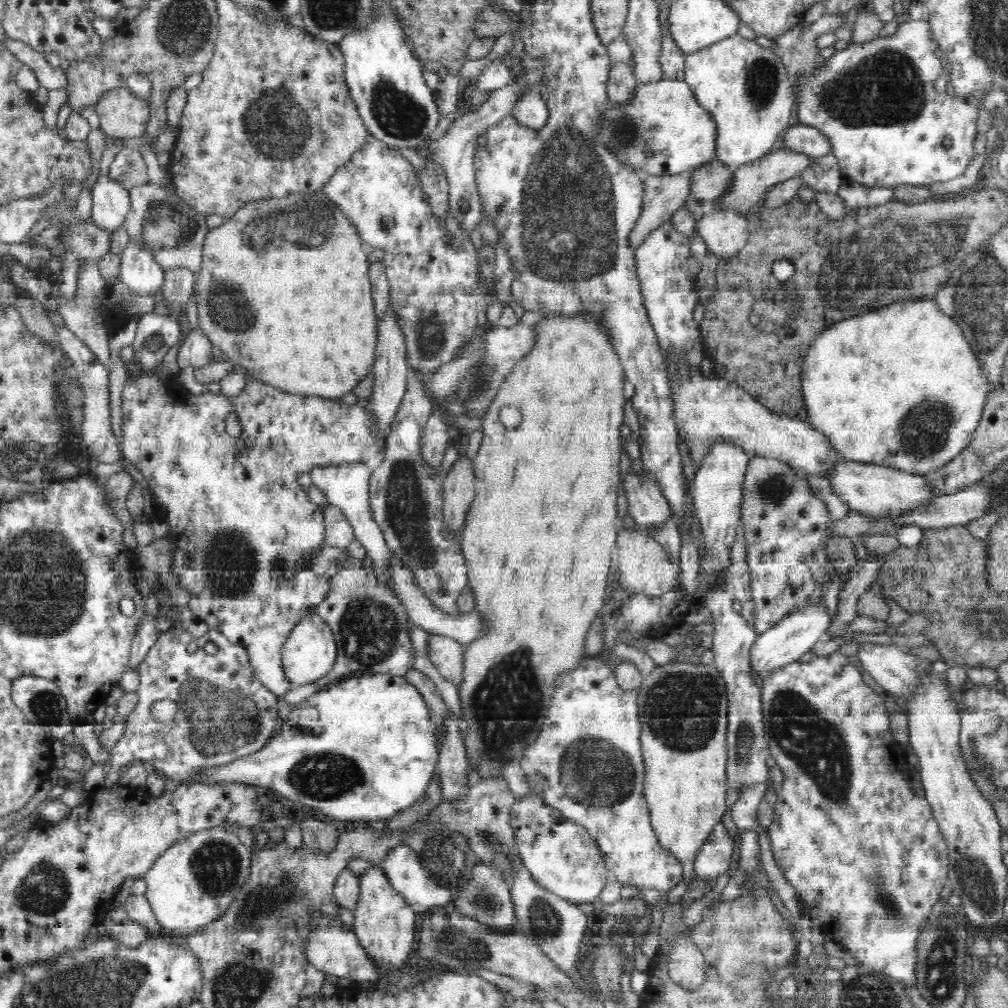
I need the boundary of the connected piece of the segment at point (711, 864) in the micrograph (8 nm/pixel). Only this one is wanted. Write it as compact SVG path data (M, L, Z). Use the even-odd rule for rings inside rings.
M718 823L714 826L709 840L707 840L702 850L699 851L699 856L696 858L693 865L693 871L696 873L696 877L698 877L698 884L699 879L700 883L706 880L715 881L718 876L721 876L725 871L728 871L736 862L735 855L735 842L733 842L730 834L728 834L726 826L724 826L723 823Z

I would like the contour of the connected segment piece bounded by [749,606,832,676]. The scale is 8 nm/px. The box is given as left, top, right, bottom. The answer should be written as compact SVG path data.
M804 606L782 618L782 621L777 622L764 634L758 635L751 646L749 660L752 660L754 676L766 676L774 670L798 661L802 654L806 654L820 639L825 638L831 622L828 609L823 606Z

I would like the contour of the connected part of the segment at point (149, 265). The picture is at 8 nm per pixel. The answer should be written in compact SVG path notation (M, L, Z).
M130 240L122 252L120 277L130 293L155 296L165 277L164 269L154 259L152 251L138 241Z

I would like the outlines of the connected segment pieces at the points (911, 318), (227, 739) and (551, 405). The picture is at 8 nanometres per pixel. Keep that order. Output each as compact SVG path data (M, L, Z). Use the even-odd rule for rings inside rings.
M932 298L898 301L863 315L836 321L814 337L803 362L802 391L805 392L804 401L808 413L806 422L825 434L838 454L842 454L846 460L894 467L910 474L926 475L934 469L948 465L969 445L985 410L986 398L989 397L988 386L988 374L982 370L972 345L964 337L962 327L956 323L954 317L944 314Z
M185 626L166 629L159 634L154 646L150 647L137 671L140 675L137 690L138 703L132 713L127 716L126 729L121 739L111 749L104 780L108 786L120 785L122 783L120 768L134 760L148 760L161 774L172 780L186 783L204 770L232 764L242 756L262 750L274 736L274 726L276 726L280 705L278 697L254 677L254 669L249 664L246 648L233 644L222 634L222 631L214 627L209 628L204 636L196 639L190 636ZM193 641L198 643L198 649L190 653L188 645ZM210 642L218 646L218 651L212 655L204 651L204 646ZM157 700L171 700L176 703L178 710L171 723L160 724L150 714L150 708Z
M574 313L573 315L543 315L541 322L532 327L537 338L531 348L530 354L526 354L521 362L514 366L512 373L505 378L505 382L498 390L497 396L490 404L486 417L482 422L483 439L480 450L473 460L473 473L475 474L475 500L464 522L464 529L460 538L460 549L468 571L467 585L474 591L476 606L474 611L482 613L482 619L486 623L484 635L477 637L464 650L464 664L462 664L462 684L458 686L460 695L460 722L463 724L462 734L466 757L470 766L470 786L482 779L495 779L501 777L499 773L503 764L512 759L522 758L523 750L534 742L543 720L547 715L547 708L554 686L557 685L559 676L566 670L578 666L579 658L584 654L584 642L588 629L593 620L598 616L604 604L606 580L611 562L615 561L615 549L617 534L621 527L618 519L616 502L618 499L618 486L620 486L620 448L623 448L624 438L620 438L620 426L625 422L624 415L624 392L622 386L627 381L624 368L620 363L616 347L612 343L610 333L604 329L604 325L592 315L592 313ZM504 405L514 405L522 413L522 420L516 428L506 428L500 421L499 412Z

